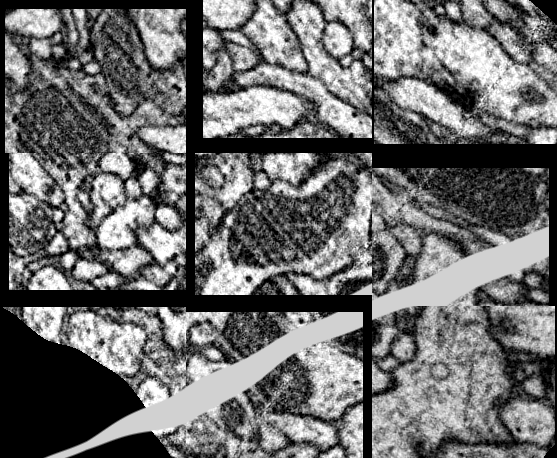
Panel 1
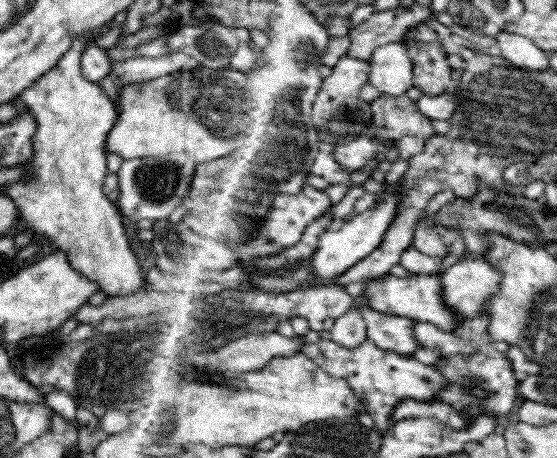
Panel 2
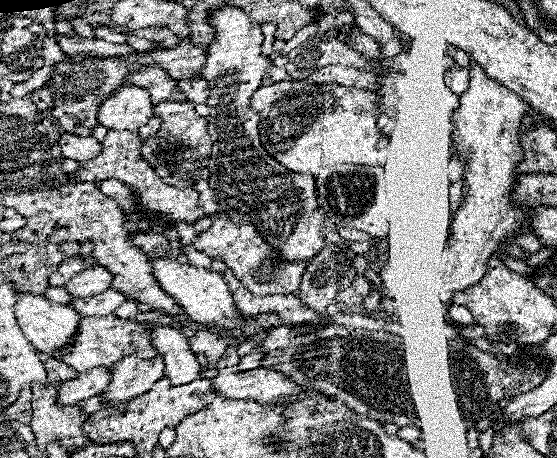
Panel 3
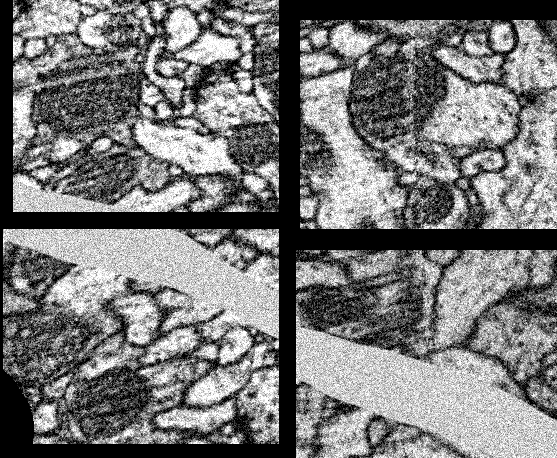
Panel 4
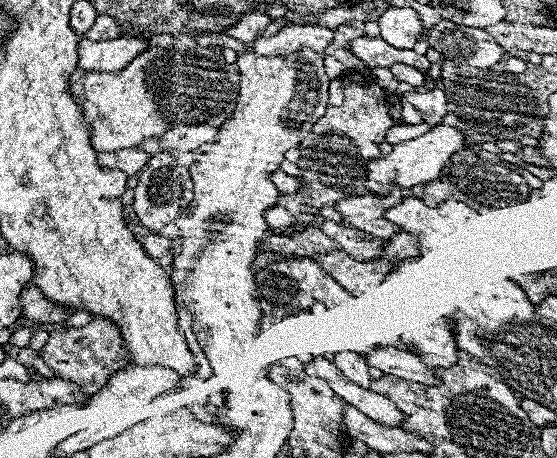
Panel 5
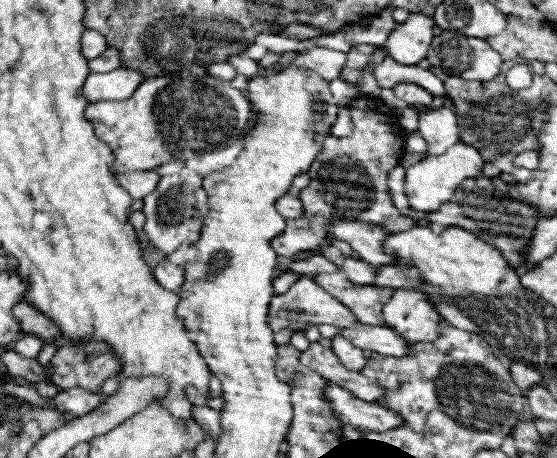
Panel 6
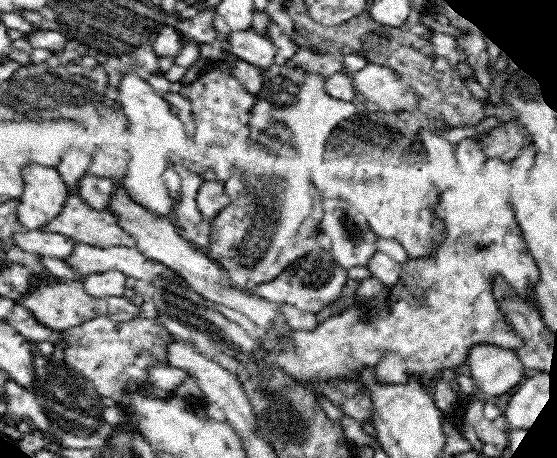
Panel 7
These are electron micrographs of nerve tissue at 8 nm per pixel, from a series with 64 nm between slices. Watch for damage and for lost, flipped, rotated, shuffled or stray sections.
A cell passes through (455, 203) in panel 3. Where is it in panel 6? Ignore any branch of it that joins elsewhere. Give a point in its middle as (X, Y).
(139, 184)

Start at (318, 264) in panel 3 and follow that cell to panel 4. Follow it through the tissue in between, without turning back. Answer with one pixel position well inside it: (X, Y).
(435, 213)

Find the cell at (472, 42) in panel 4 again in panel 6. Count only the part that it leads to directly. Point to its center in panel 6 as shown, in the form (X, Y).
(110, 62)

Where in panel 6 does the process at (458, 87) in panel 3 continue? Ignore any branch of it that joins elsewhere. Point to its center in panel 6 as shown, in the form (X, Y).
(93, 44)

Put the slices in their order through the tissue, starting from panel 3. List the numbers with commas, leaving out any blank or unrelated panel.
3, 2, 1, 7, 4, 5, 6

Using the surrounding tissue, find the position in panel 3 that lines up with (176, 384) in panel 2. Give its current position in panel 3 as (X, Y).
(350, 417)

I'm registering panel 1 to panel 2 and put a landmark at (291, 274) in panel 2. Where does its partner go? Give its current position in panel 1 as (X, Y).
(344, 120)

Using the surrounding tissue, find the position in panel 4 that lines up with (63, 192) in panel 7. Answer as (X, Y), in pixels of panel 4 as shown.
(144, 301)

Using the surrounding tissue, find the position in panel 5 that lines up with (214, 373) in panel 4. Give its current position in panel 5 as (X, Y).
(374, 393)

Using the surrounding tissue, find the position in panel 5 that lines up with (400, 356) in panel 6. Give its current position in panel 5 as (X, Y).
(409, 379)

